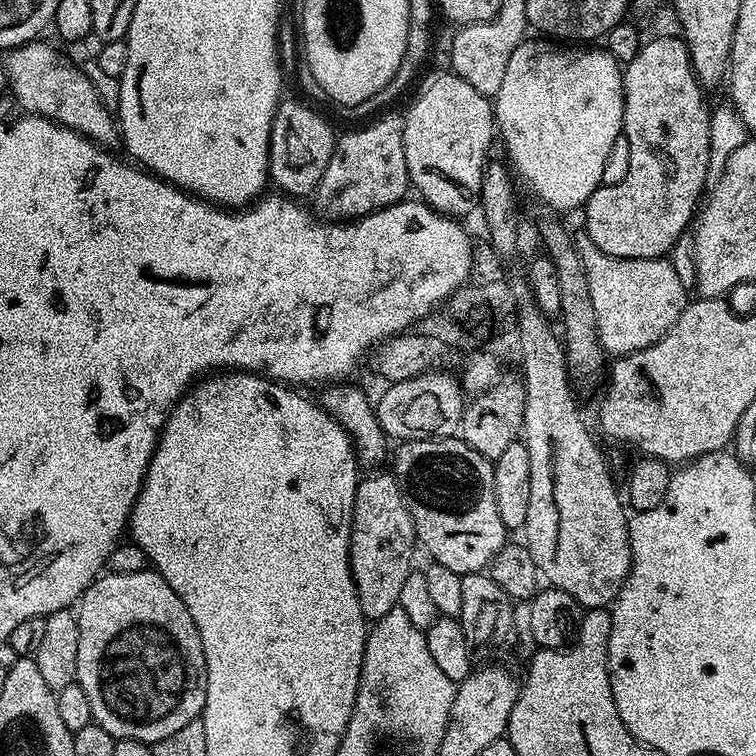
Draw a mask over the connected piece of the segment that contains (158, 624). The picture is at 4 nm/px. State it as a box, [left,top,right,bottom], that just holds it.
[76,570,206,746]

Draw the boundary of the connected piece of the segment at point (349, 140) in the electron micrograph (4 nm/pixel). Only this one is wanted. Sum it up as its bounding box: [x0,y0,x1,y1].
[314,116,409,222]

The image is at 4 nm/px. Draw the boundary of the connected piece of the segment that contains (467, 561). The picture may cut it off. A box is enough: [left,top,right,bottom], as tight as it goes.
[390,436,509,576]

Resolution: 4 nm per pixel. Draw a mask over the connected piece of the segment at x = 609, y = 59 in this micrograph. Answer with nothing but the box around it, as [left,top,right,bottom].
[494,38,624,213]

